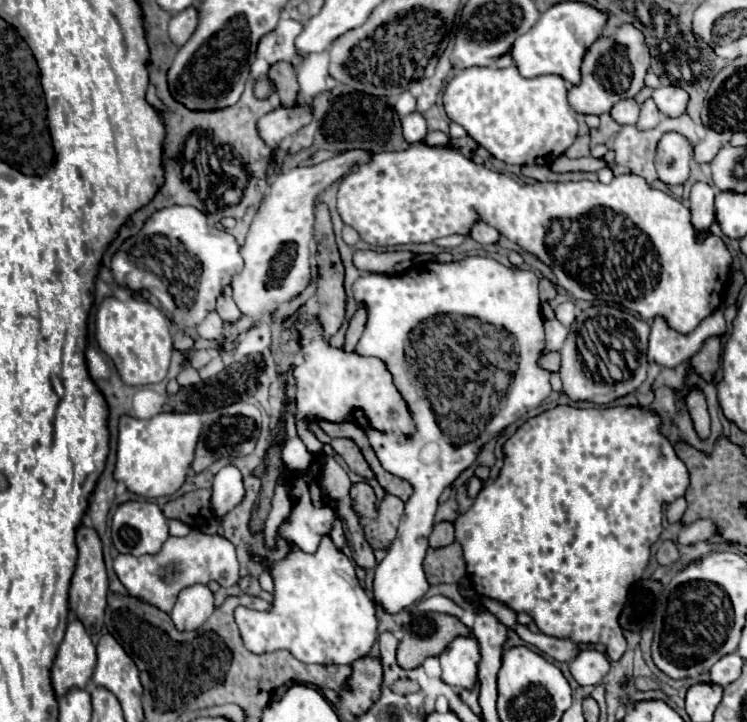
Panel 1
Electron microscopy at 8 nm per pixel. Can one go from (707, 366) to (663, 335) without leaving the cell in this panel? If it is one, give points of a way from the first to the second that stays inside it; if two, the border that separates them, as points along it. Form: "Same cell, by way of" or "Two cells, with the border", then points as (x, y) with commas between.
Two cells, with the border (690, 361), (690, 359), (693, 358), (695, 354), (698, 354), (703, 349), (704, 343), (709, 338), (720, 337)

